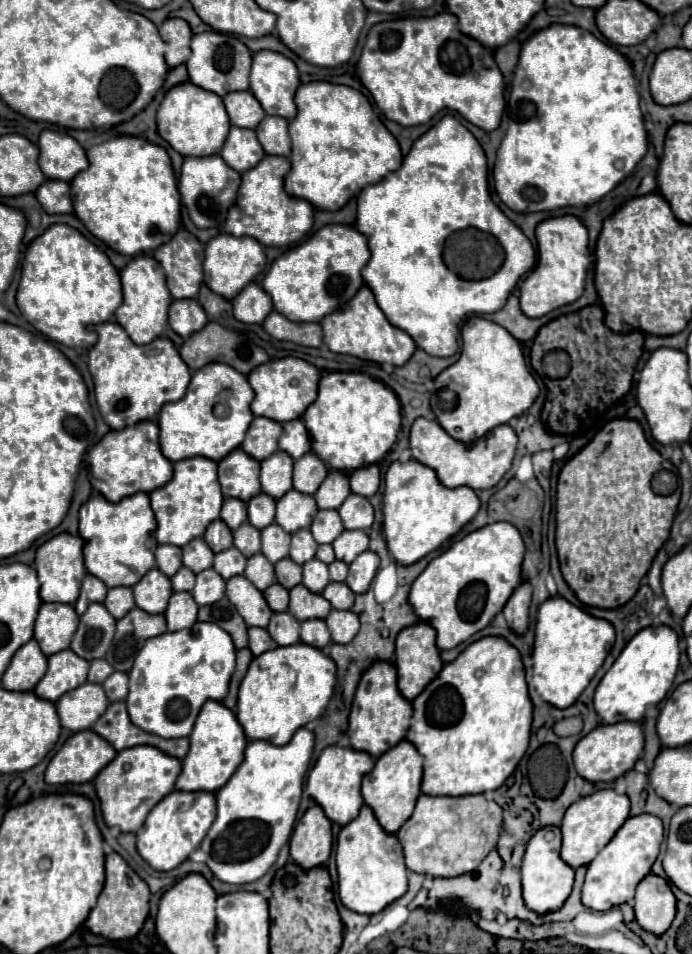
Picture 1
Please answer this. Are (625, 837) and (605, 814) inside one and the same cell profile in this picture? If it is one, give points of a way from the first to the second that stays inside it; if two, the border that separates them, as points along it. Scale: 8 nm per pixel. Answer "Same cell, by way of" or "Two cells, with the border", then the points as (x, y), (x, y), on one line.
Two cells, with the border (586, 866), (589, 866), (589, 863), (595, 859), (597, 853), (613, 839), (621, 825), (630, 817)

